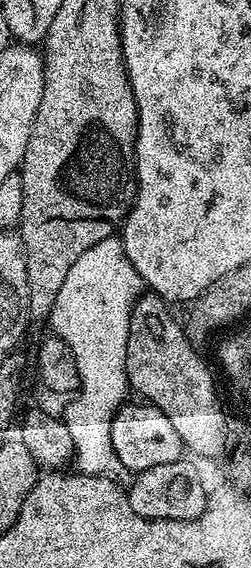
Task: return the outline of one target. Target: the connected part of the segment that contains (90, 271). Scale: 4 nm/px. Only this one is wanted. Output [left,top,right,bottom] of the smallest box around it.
[48,236,143,483]

